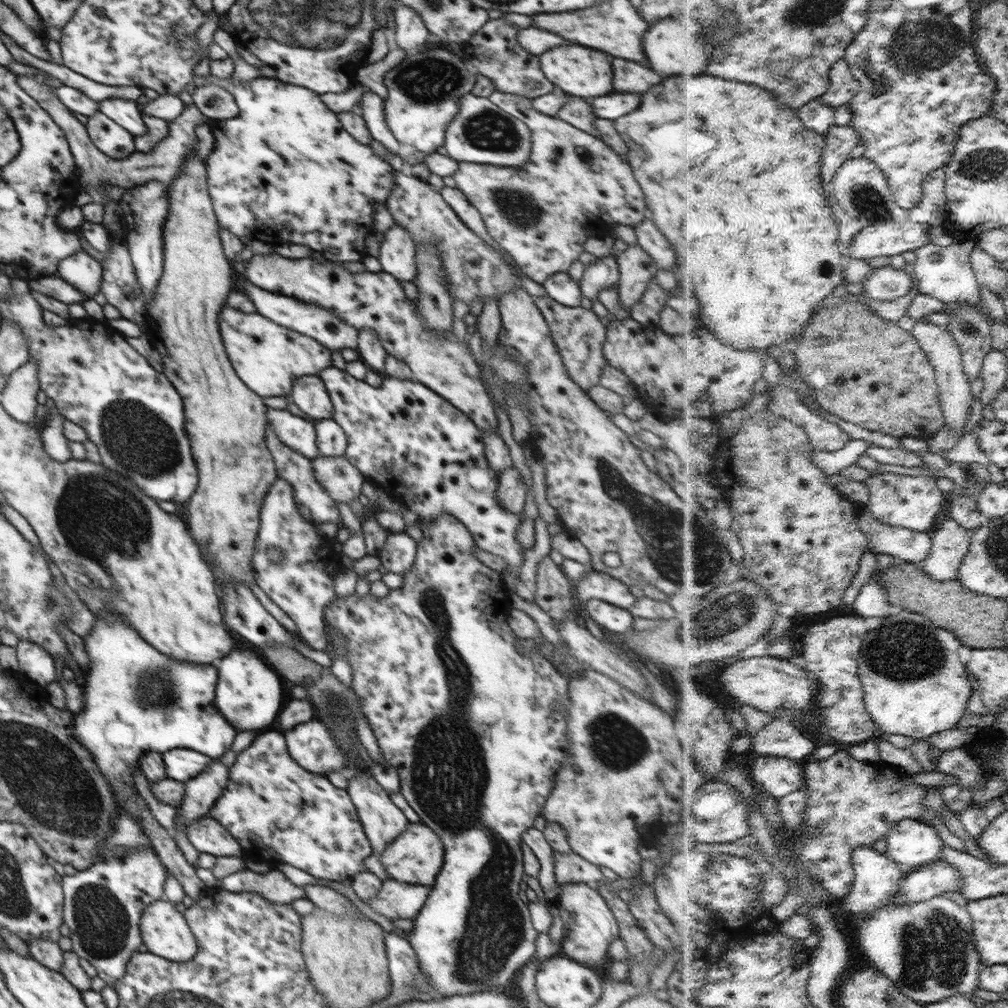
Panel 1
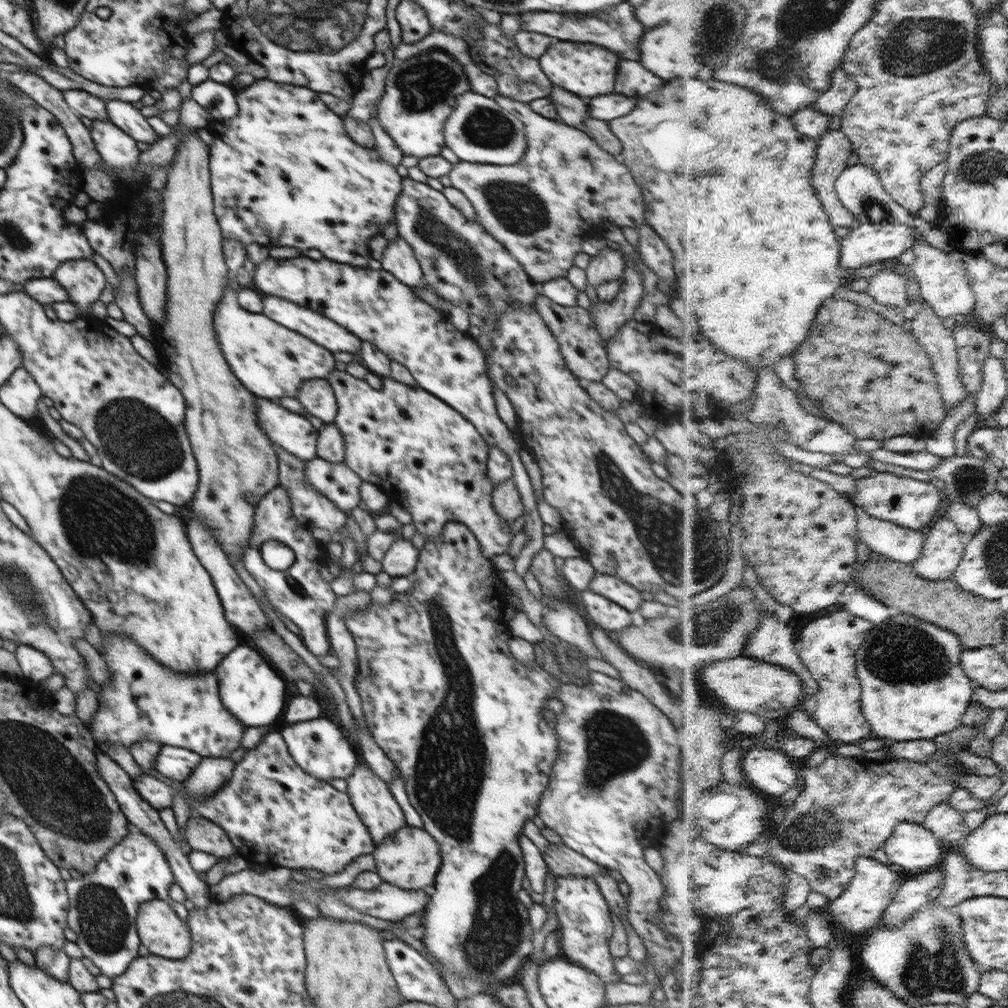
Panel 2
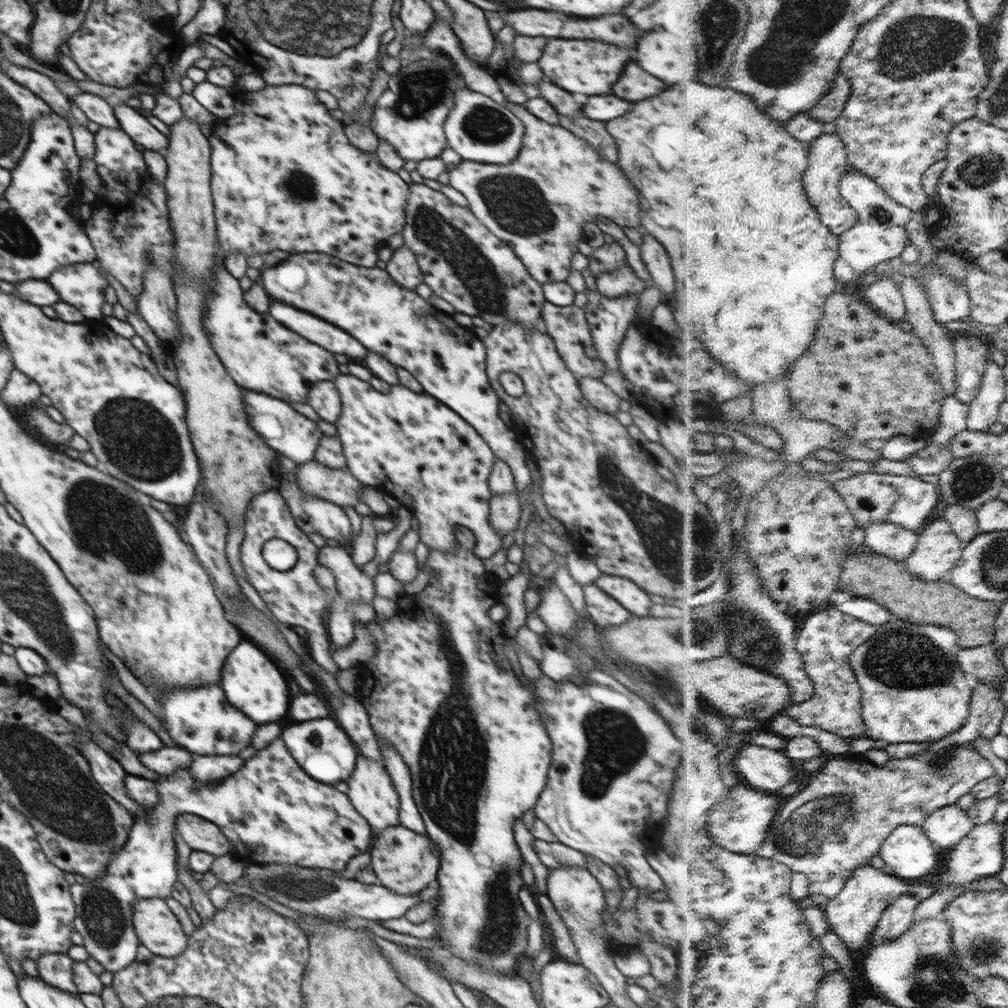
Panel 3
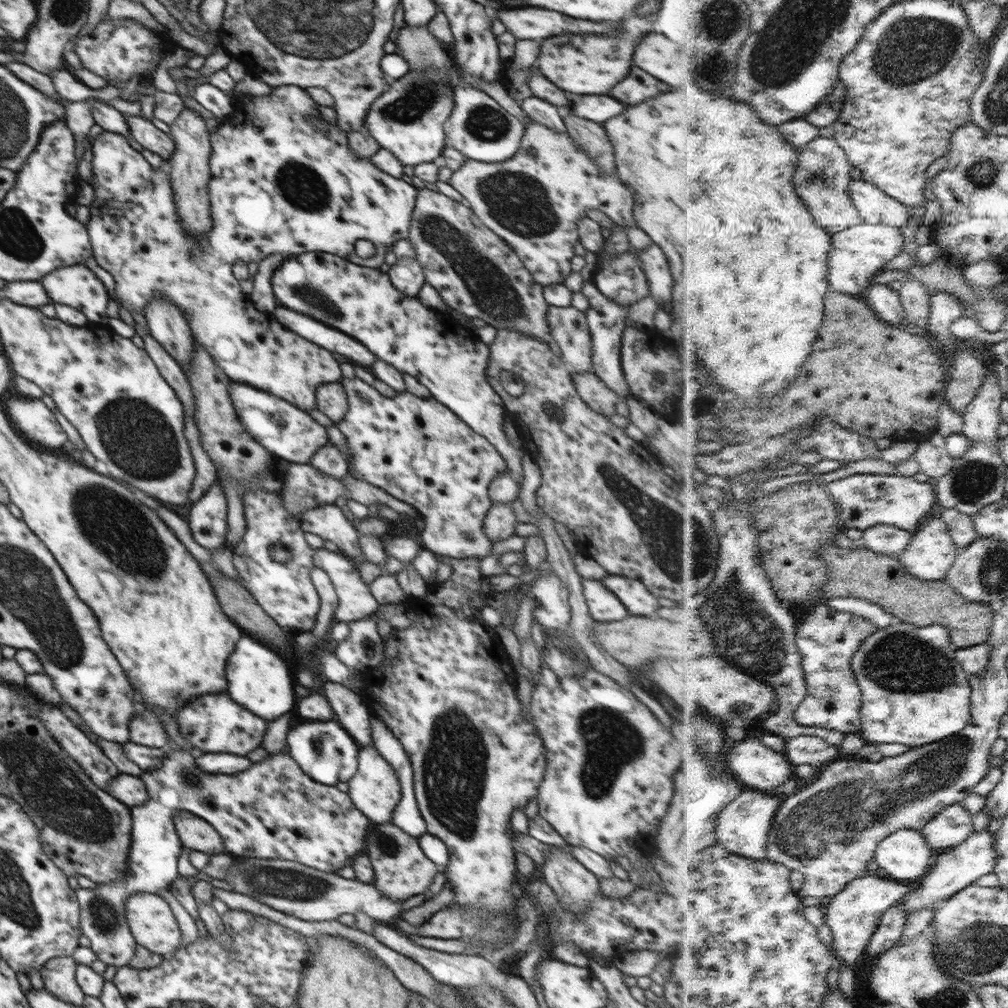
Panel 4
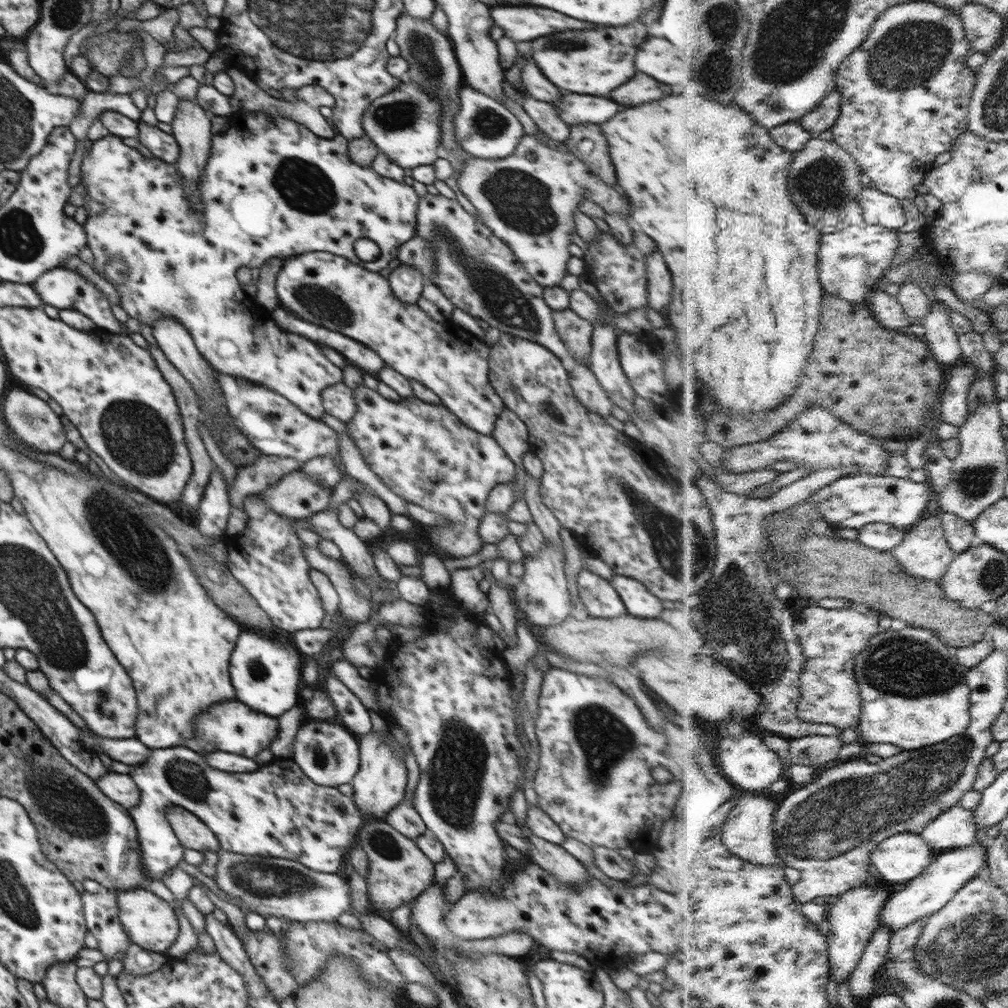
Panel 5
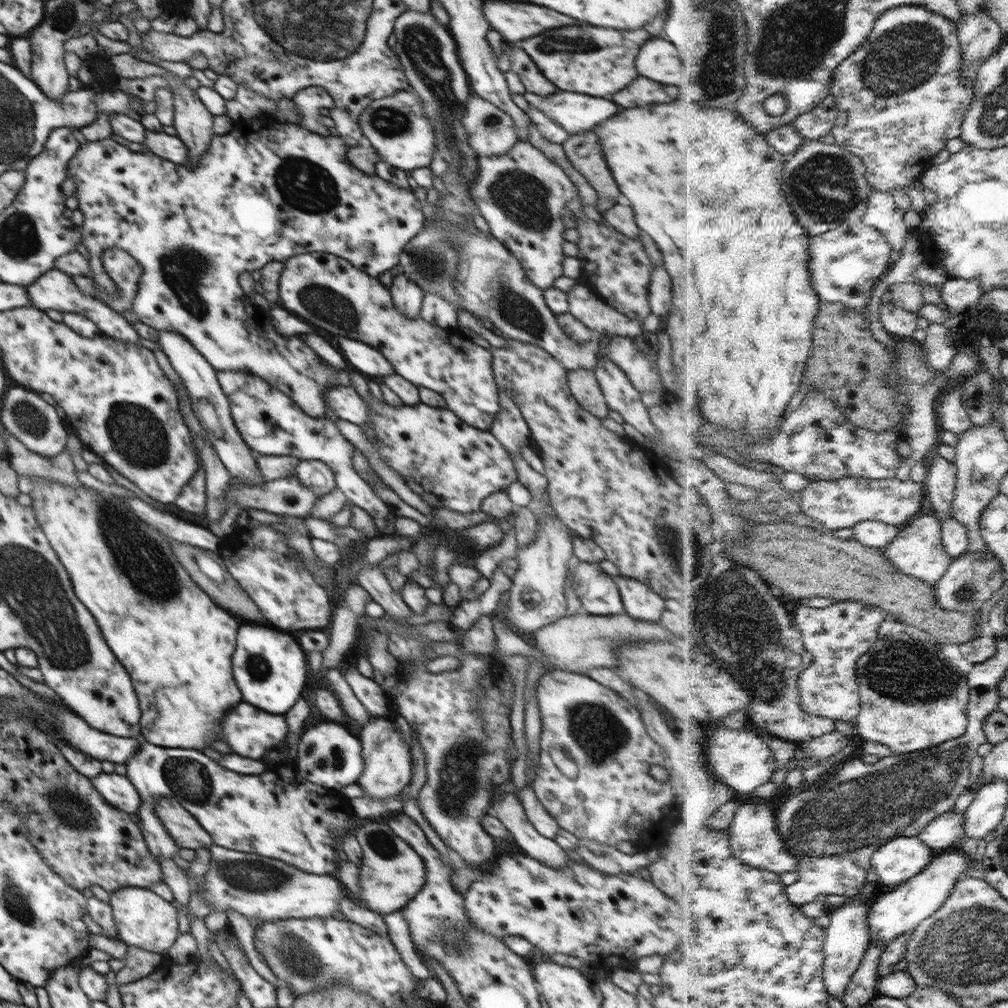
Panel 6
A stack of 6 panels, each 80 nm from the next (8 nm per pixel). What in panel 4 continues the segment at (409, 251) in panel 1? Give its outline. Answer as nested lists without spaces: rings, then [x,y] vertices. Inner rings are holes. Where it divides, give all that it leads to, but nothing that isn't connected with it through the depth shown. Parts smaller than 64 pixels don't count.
[[[398,259],[396,264],[390,266],[387,274],[394,288],[406,297],[417,298],[425,284],[425,276],[418,260]]]

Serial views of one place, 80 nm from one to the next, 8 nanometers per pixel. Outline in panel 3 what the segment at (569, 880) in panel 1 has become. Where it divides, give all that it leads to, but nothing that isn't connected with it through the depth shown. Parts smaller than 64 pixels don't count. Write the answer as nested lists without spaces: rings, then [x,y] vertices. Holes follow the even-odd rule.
[[[540,839],[533,840],[534,850],[538,858],[549,870],[556,870],[558,867],[582,867],[587,869],[585,855],[579,850],[574,850],[556,840],[546,842]]]

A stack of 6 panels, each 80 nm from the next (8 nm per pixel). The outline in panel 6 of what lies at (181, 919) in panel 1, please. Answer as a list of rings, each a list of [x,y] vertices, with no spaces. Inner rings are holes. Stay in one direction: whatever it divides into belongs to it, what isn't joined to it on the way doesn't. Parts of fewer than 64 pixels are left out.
[[[128,887],[111,892],[109,899],[112,922],[116,923],[117,933],[126,945],[143,948],[150,952],[163,953],[178,938],[177,909],[160,894],[150,889]]]

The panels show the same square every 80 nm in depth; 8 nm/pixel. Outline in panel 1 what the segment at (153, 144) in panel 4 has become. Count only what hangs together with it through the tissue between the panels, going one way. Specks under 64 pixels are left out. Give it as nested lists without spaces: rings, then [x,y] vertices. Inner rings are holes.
[[[111,97],[99,102],[99,111],[130,132],[133,137],[147,133],[142,111],[138,110],[136,101]]]

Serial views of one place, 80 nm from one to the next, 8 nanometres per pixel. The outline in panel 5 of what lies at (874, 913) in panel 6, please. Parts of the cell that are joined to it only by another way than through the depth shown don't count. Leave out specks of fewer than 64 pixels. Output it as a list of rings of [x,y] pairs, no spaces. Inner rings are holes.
[[[982,843],[972,846],[964,846],[945,850],[921,877],[914,878],[907,884],[905,890],[894,893],[886,903],[884,913],[882,913],[881,925],[891,926],[897,933],[907,926],[922,920],[928,920],[934,913],[940,912],[949,902],[961,893],[962,888],[966,888],[974,879],[978,878],[980,868],[989,866],[989,849],[982,847]]]

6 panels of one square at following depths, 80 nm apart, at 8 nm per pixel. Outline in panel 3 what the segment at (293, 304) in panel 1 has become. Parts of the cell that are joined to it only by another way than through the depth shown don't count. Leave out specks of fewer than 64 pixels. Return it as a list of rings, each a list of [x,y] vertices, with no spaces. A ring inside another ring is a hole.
[[[271,300],[268,314],[289,330],[334,354],[345,354],[350,360],[364,359],[368,354],[367,348],[356,338],[309,312]]]

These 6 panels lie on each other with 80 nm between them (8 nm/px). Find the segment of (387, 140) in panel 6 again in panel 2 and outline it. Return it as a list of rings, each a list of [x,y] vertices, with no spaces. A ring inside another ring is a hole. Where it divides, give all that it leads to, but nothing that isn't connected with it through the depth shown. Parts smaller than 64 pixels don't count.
[[[429,50],[396,62],[385,78],[385,93],[377,102],[377,119],[384,132],[406,156],[438,156],[445,146],[444,123],[456,97],[471,86],[462,65],[444,51]]]

